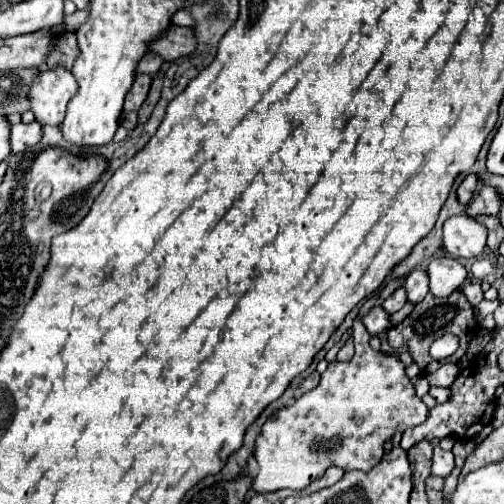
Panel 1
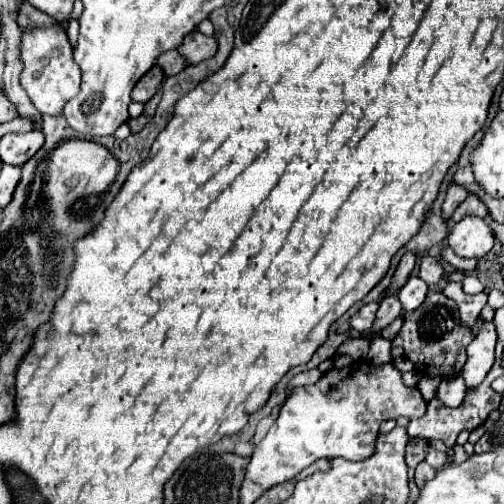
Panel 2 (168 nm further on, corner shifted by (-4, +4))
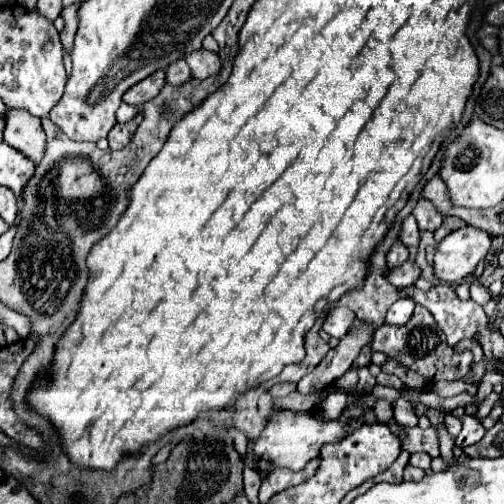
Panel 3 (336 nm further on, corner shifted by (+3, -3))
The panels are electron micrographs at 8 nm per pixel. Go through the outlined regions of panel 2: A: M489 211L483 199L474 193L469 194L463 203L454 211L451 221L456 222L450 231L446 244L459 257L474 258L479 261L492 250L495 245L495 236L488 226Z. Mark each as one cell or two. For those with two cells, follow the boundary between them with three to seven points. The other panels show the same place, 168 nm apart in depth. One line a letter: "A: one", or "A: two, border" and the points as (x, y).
A: two, border (487, 220), (473, 214), (467, 214), (456, 222)

